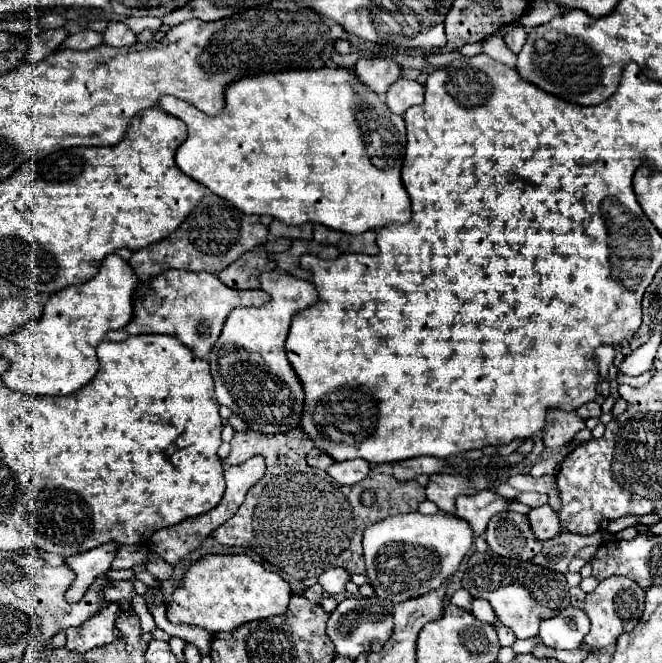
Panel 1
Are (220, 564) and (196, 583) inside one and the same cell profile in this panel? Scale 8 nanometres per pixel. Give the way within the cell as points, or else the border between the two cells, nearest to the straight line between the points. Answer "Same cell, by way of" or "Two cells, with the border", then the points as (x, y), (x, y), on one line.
Same cell, by way of (197, 583)

